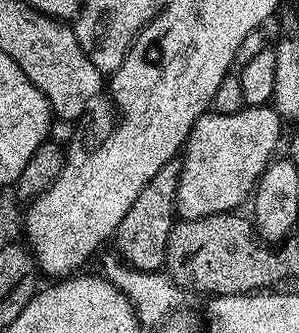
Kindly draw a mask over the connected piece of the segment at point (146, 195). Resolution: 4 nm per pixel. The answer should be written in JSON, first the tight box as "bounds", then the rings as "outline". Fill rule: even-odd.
{"bounds":[115,160,180,272],"outline":[[[174,160],[163,164],[163,168],[159,168],[159,172],[155,172],[155,176],[151,176],[151,180],[143,188],[143,192],[139,192],[139,196],[135,196],[135,204],[131,204],[127,216],[123,216],[123,220],[118,224],[115,243],[117,242],[118,252],[126,258],[122,259],[130,267],[136,270],[157,272],[165,266],[169,237],[179,218],[177,189],[180,179],[180,161]]]}

